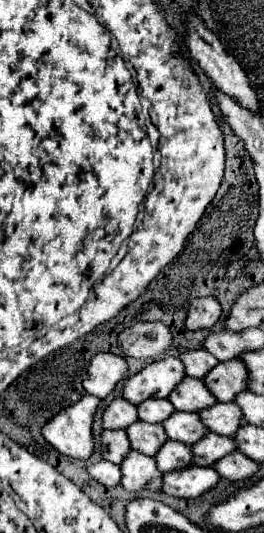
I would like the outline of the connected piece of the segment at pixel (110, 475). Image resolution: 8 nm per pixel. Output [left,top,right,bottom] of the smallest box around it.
[87,461,121,487]

